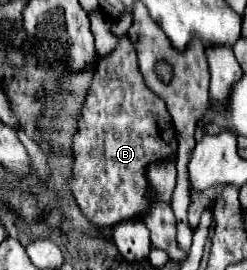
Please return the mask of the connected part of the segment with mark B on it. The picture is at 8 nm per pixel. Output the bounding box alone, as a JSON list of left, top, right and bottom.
[72,38,178,226]

